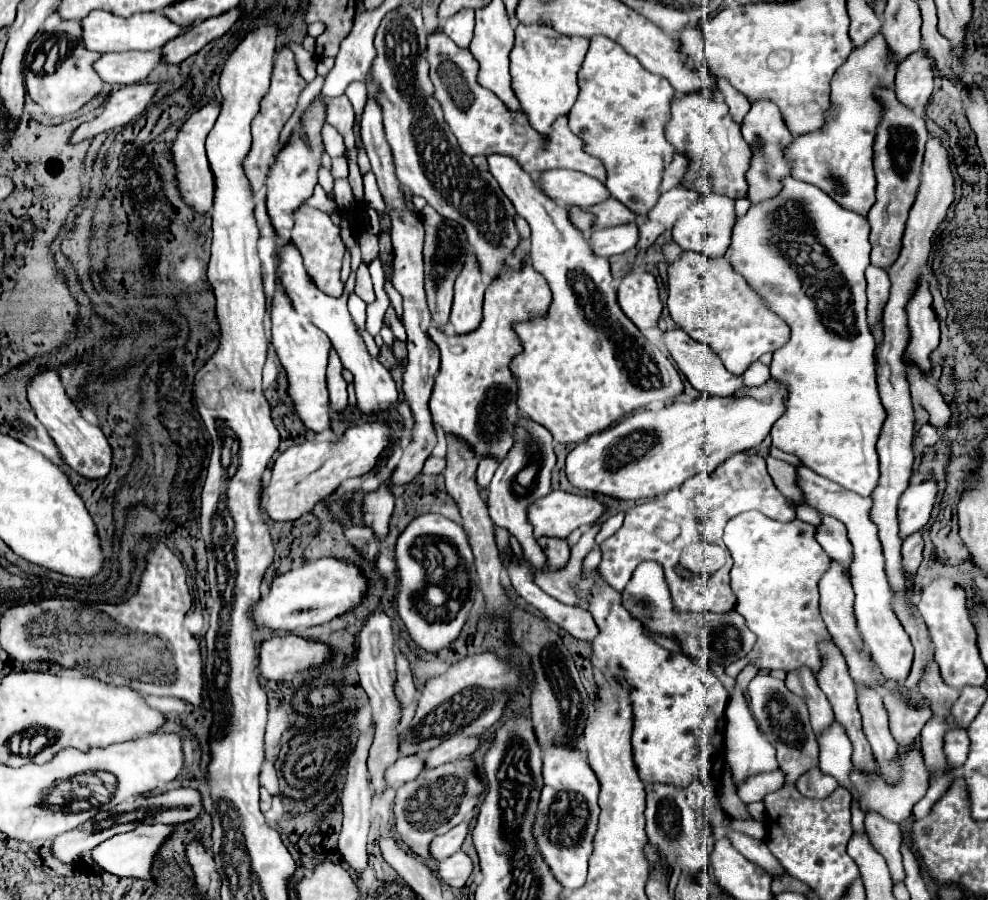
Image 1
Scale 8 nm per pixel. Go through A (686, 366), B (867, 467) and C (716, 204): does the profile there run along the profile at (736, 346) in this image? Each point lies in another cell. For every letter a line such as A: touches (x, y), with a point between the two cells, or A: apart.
A: touches (710, 349)
B: touches (762, 301)
C: touches (703, 254)

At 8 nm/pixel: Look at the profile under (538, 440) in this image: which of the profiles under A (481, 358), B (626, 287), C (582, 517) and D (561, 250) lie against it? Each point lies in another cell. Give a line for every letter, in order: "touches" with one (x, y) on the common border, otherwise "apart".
A: touches (510, 437)
B: apart
C: touches (527, 517)
D: touches (540, 424)

